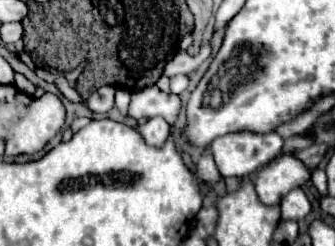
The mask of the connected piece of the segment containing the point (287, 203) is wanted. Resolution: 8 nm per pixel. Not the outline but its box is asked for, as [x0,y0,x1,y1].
[281,187,311,221]

